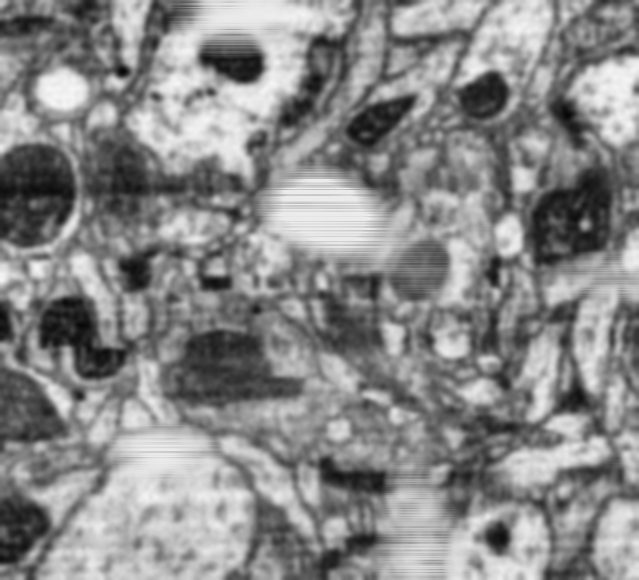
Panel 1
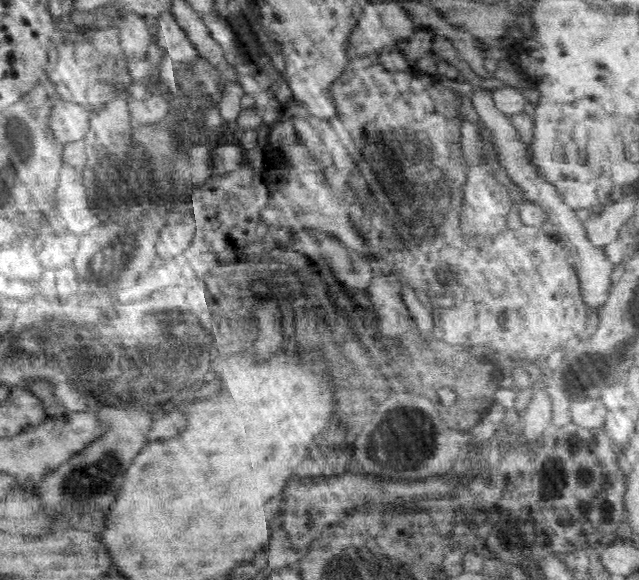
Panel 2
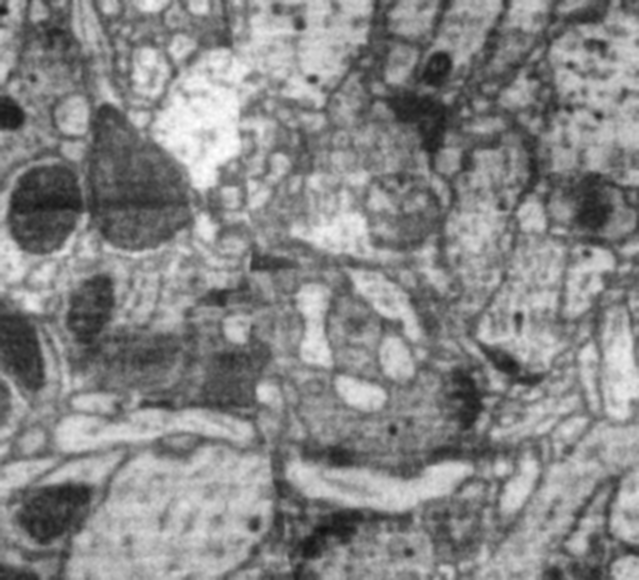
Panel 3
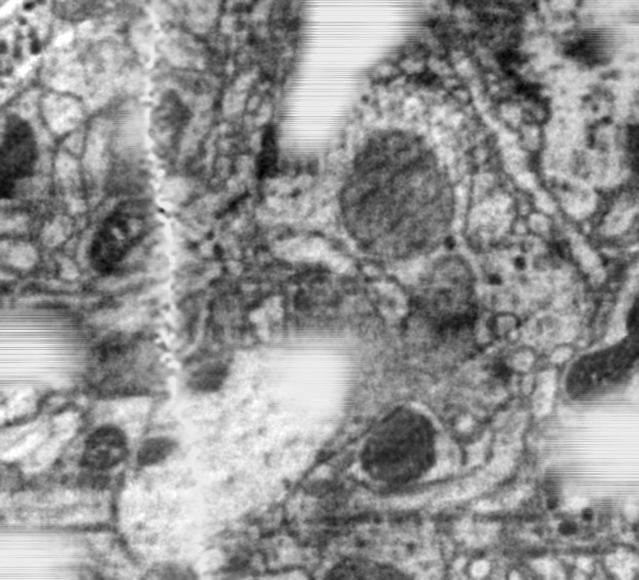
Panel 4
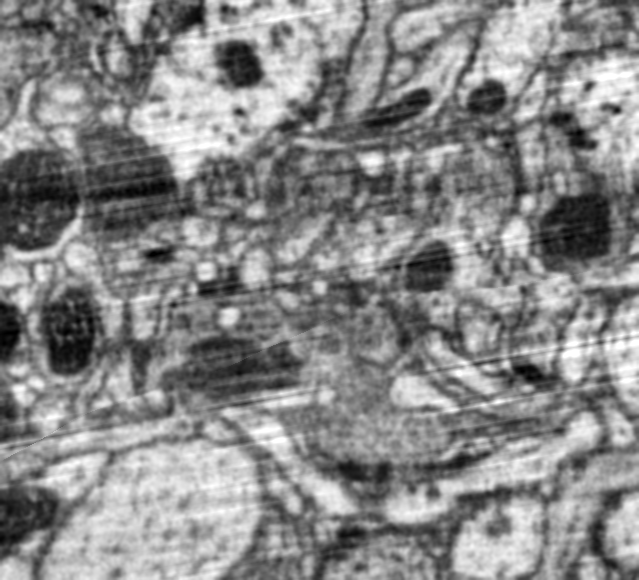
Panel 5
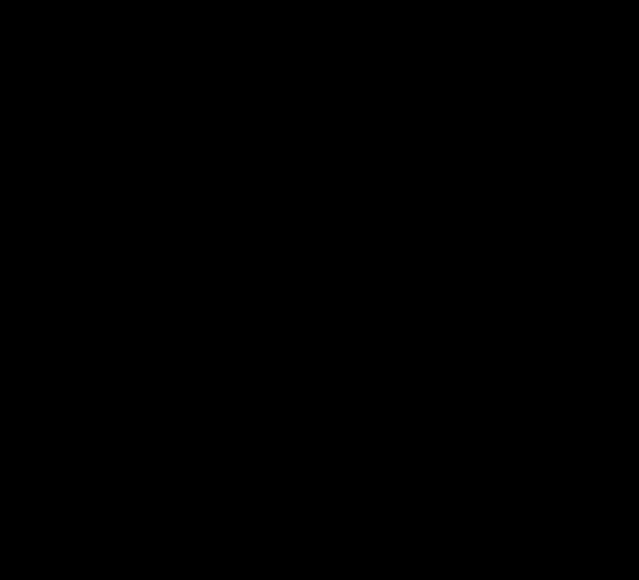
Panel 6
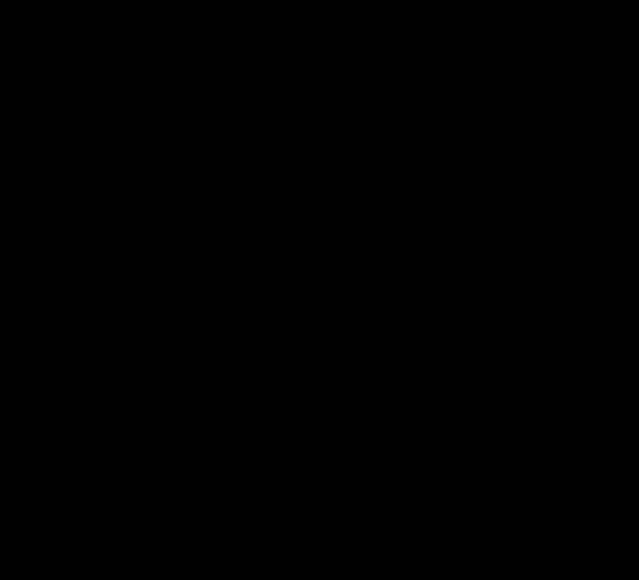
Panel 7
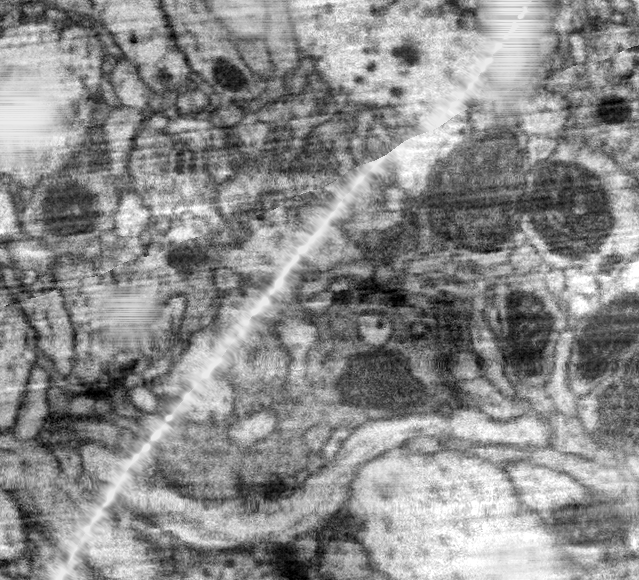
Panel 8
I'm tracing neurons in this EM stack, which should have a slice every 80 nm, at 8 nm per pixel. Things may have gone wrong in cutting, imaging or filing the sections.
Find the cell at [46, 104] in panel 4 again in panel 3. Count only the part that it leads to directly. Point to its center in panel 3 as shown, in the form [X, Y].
[73, 116]

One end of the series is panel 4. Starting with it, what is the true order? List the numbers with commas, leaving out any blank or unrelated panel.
4, 2, 3, 8, 5, 1

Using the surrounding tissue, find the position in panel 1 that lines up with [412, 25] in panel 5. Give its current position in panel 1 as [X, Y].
[408, 19]

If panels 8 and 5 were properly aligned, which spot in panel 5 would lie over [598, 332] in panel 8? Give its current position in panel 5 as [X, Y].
[2, 320]

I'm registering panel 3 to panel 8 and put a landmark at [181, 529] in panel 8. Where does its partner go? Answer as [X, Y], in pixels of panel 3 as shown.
[429, 497]

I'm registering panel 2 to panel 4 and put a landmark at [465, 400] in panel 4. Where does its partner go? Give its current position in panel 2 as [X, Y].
[462, 391]

